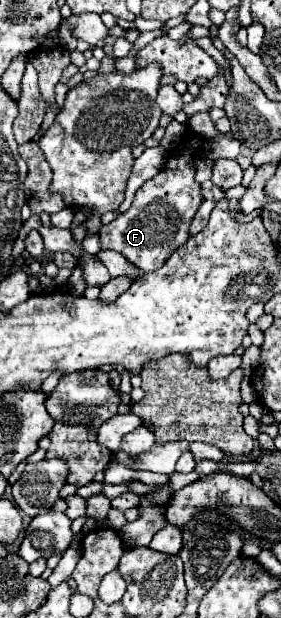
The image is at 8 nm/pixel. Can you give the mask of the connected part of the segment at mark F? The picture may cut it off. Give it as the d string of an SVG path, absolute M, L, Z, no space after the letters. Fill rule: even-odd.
M198 112L188 118L186 122L188 136L184 138L184 156L174 154L174 160L168 160L166 166L156 174L154 178L146 180L136 196L132 206L122 212L114 222L100 228L98 236L102 238L102 248L120 252L128 262L132 262L142 272L154 272L158 266L170 258L170 254L182 246L188 240L188 228L190 222L202 204L200 198L200 184L194 180L196 174L196 158L200 156L200 150L204 146L204 140L226 136L232 138L232 134L222 134L216 130L212 118L208 112Z

